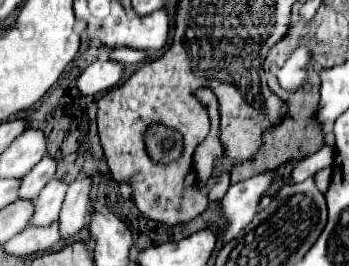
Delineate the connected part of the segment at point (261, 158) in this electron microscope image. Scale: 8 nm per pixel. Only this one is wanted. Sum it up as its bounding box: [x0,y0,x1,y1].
[230,69,324,183]

